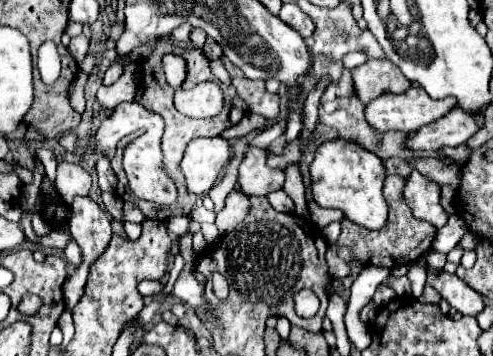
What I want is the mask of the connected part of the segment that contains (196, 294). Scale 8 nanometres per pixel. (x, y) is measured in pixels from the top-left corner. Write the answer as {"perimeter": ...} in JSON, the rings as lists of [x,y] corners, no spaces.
{"perimeter":[[[194,255],[180,271],[174,287],[172,287],[172,299],[174,301],[182,301],[192,305],[194,309],[204,305],[204,287],[198,285],[194,273],[196,273],[196,259],[198,255]]]}

